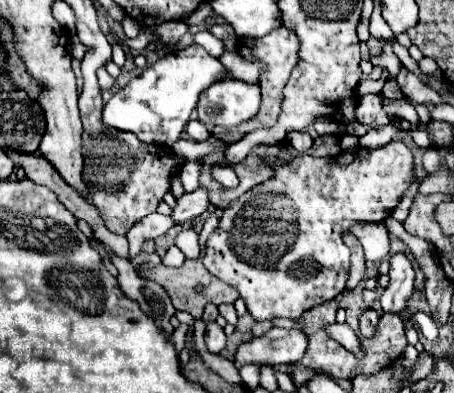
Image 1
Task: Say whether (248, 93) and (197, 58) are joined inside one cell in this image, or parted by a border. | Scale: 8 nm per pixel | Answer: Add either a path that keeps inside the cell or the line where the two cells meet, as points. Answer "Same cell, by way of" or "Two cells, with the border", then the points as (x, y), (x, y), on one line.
Two cells, with the border (196, 108), (201, 92), (210, 88), (211, 84), (230, 77)

